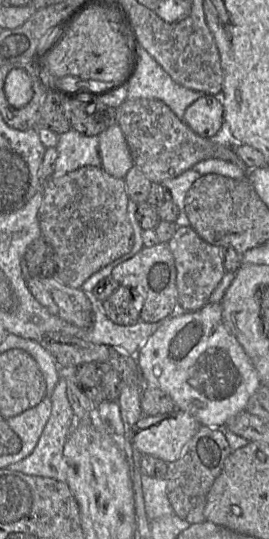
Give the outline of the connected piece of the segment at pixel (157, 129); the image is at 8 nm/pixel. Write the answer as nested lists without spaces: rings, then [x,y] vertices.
[[[147,98],[126,99],[116,109],[116,122],[122,129],[134,165],[138,167],[151,182],[161,183],[165,180],[177,177],[188,169],[191,169],[196,163],[210,158],[223,159],[237,165],[246,172],[246,178],[249,180],[248,173],[250,169],[238,157],[230,144],[230,140],[225,134],[215,138],[199,136],[160,100]]]

